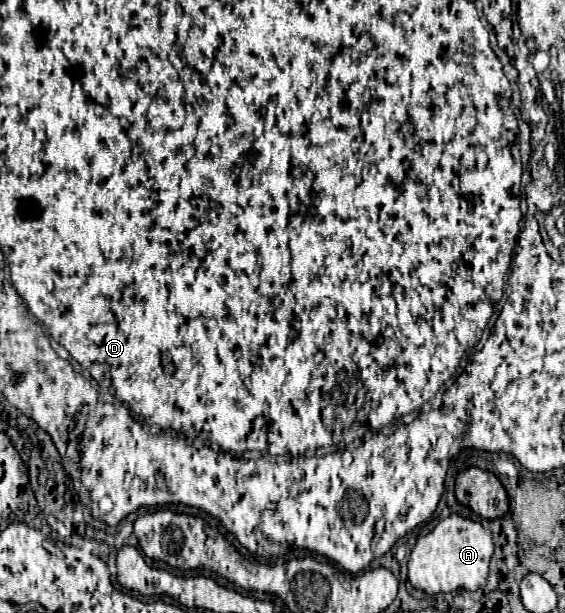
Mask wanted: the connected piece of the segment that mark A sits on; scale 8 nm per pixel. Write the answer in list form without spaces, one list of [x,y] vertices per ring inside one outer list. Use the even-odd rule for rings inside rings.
[[[451,515],[425,537],[419,537],[409,555],[409,583],[427,593],[451,593],[457,589],[475,591],[485,585],[489,573],[489,559],[493,555],[491,533],[471,519]]]

